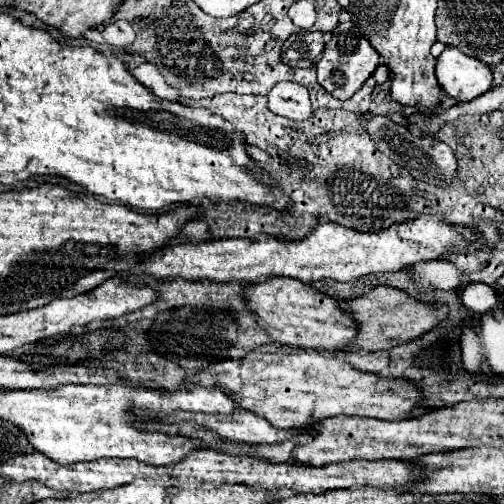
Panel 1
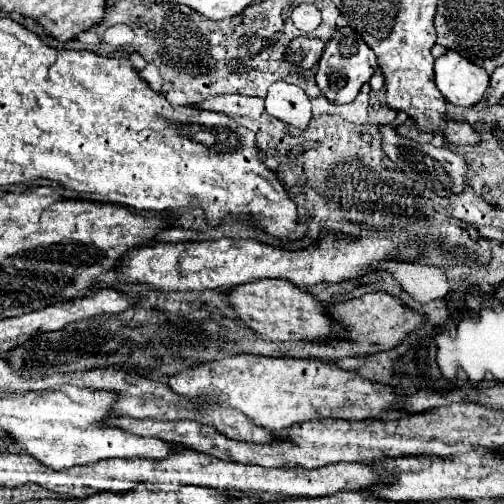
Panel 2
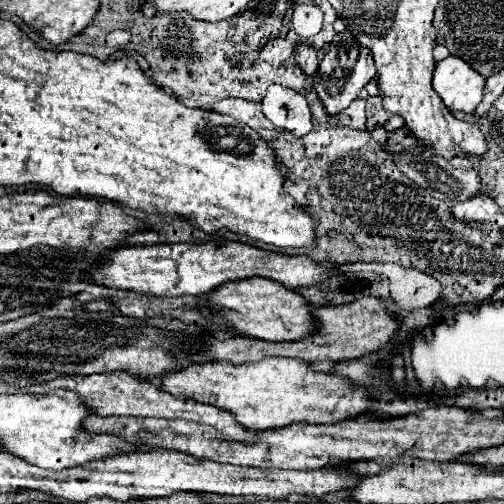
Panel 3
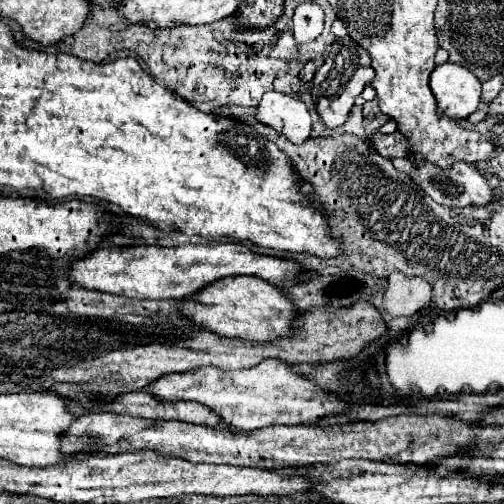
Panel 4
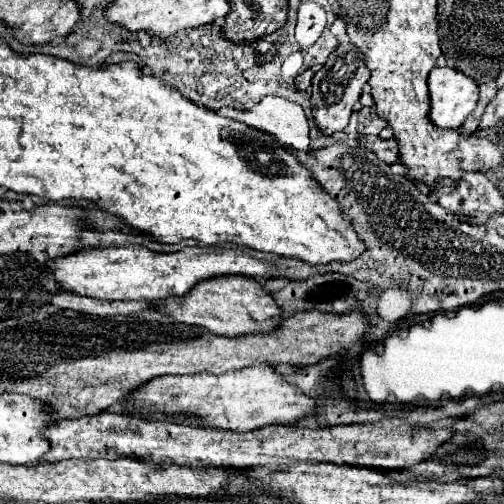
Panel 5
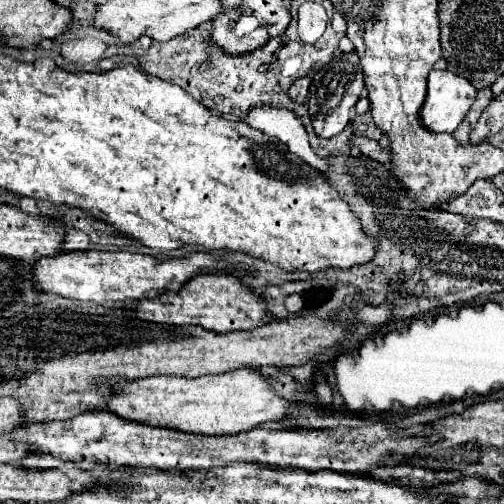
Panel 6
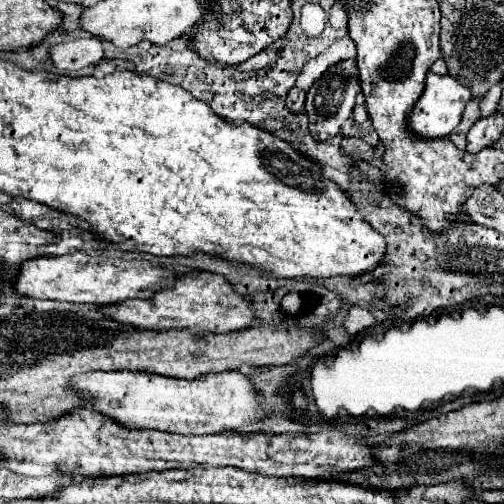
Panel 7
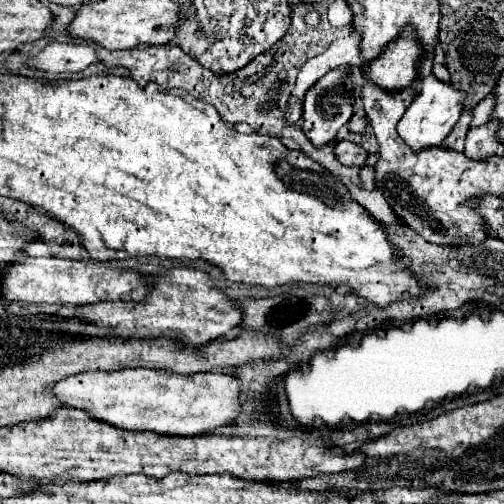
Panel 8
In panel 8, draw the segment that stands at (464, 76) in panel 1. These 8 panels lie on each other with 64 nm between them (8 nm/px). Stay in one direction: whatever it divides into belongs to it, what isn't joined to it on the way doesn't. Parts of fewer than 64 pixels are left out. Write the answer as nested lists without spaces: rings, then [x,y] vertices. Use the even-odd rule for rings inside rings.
[[[430,74],[422,80],[422,88],[418,88],[416,98],[404,112],[402,120],[398,122],[398,134],[412,150],[422,150],[440,144],[458,122],[462,110],[464,110],[464,92],[454,88],[450,82],[442,82],[434,74]]]

